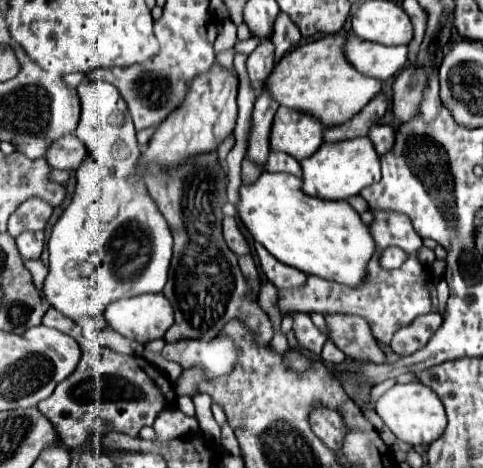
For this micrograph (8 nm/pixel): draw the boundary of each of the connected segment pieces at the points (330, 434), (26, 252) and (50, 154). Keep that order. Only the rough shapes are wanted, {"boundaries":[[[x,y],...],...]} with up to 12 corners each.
{"boundaries":[[[319,408],[311,412],[313,432],[339,450],[345,424],[339,412]],[[21,232],[15,242],[23,258],[39,258],[43,232]],[[75,134],[51,142],[51,168],[77,170],[85,146]]]}

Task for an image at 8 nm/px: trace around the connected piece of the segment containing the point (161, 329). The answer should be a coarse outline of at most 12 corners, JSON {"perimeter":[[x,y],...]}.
{"perimeter":[[163,294],[121,298],[105,308],[125,338],[149,342],[173,324]]}

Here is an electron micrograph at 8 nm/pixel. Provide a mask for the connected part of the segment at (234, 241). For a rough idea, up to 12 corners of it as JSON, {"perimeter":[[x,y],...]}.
{"perimeter":[[223,218],[223,236],[233,254],[249,254],[235,218]]}

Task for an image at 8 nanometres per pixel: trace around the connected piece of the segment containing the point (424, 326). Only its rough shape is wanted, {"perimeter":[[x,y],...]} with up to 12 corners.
{"perimeter":[[439,312],[419,316],[395,334],[391,348],[409,356],[441,326]]}

